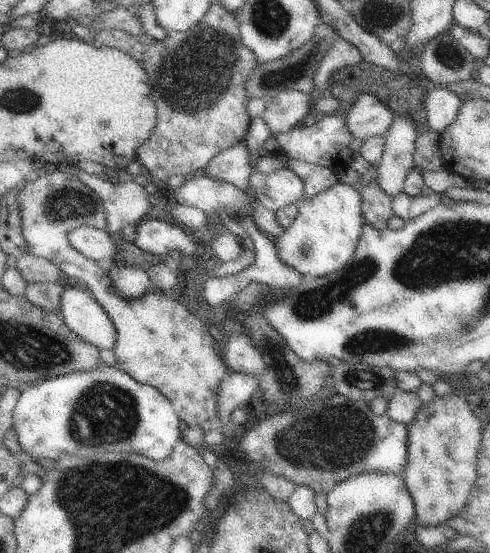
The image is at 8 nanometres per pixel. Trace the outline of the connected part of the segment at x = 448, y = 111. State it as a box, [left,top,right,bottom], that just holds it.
[423,89,462,136]

